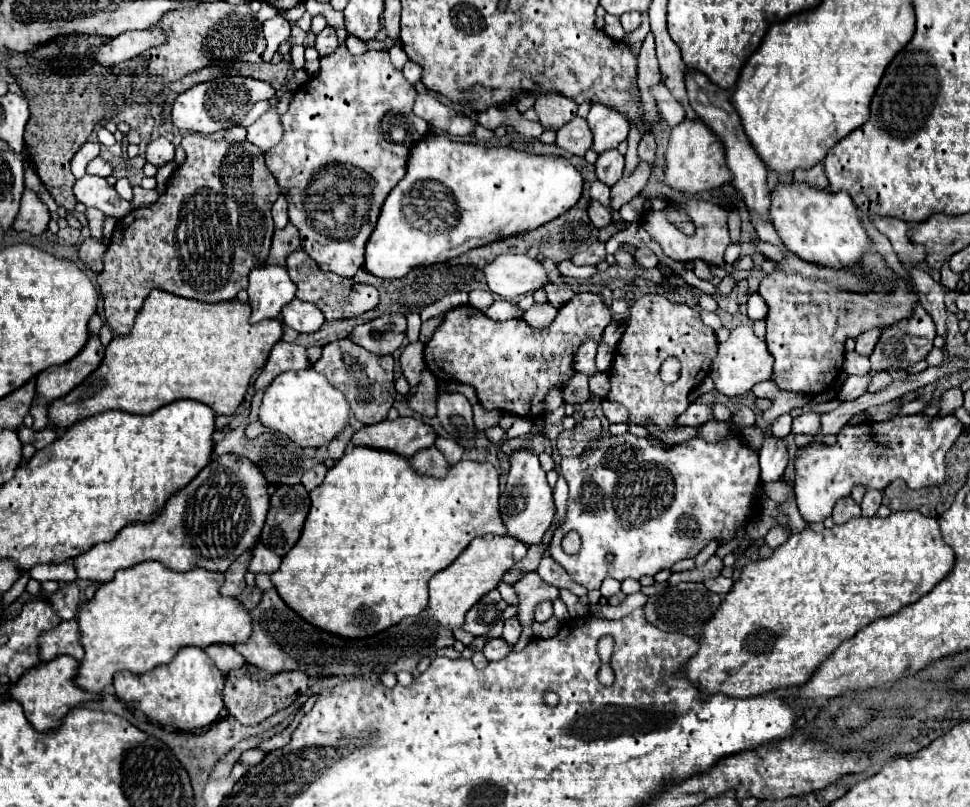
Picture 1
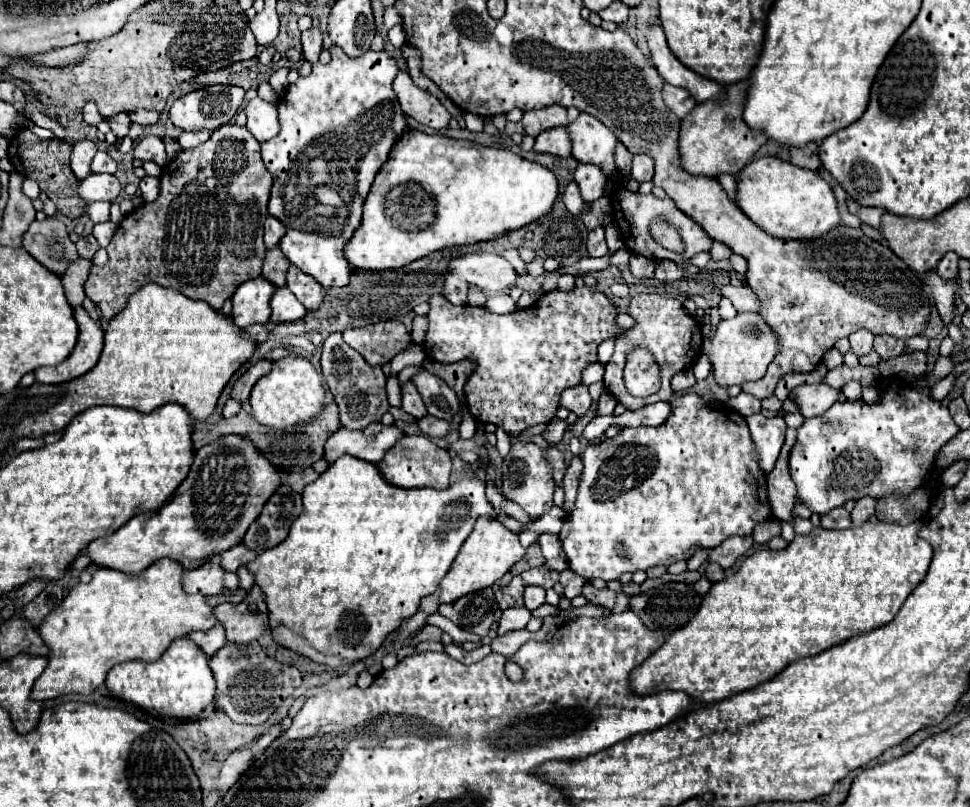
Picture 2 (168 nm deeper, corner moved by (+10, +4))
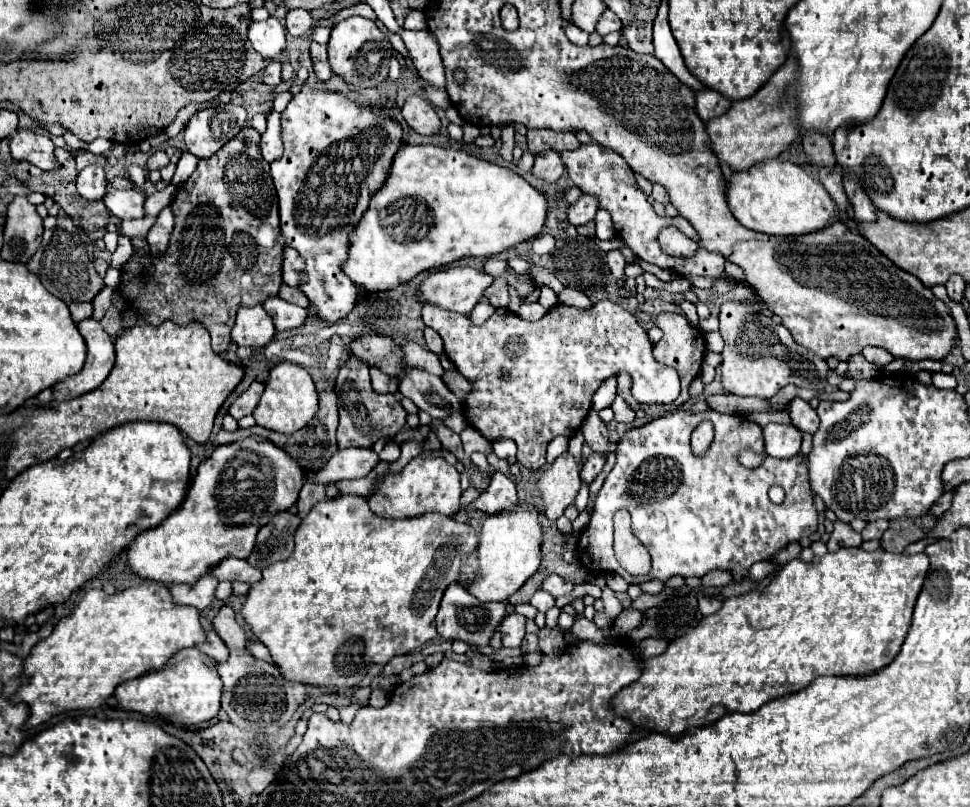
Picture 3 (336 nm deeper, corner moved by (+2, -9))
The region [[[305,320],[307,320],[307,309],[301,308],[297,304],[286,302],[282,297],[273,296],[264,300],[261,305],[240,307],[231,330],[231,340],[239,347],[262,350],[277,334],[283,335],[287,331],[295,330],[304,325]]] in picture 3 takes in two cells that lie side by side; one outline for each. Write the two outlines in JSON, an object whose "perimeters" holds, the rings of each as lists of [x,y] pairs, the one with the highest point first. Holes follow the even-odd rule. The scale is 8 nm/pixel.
{"perimeters":[[[[282,297],[267,298],[261,304],[265,312],[272,317],[278,335],[295,330],[304,325],[307,320],[307,309],[297,304],[286,302]]],[[[260,304],[240,307],[231,330],[231,340],[236,346],[262,350],[276,336],[272,317]]]]}

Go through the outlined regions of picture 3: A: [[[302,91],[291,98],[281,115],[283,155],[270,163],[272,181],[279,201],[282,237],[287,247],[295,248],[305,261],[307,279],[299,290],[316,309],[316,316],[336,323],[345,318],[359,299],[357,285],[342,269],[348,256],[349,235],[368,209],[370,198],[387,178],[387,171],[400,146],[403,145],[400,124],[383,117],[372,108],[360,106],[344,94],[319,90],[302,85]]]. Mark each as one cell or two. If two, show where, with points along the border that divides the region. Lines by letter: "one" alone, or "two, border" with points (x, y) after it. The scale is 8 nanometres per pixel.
A: one

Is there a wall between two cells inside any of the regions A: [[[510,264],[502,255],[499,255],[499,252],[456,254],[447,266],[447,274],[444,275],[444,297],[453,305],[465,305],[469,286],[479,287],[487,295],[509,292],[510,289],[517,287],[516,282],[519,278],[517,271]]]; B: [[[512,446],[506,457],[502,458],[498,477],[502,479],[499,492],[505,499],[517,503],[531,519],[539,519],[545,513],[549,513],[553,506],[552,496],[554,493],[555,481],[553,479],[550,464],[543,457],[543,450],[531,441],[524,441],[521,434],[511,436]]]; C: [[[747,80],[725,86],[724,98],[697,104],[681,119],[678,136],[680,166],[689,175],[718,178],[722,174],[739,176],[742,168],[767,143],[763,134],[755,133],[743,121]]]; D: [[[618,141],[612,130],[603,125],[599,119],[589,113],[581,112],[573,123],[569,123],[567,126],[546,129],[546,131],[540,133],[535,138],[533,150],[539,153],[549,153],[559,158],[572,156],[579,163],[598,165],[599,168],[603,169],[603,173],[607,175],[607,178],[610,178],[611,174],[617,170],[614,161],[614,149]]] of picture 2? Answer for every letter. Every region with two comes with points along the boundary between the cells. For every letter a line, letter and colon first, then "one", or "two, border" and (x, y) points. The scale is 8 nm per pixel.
A: one
B: one
C: one
D: two, border (567, 126), (566, 132), (571, 140), (570, 152), (572, 155)

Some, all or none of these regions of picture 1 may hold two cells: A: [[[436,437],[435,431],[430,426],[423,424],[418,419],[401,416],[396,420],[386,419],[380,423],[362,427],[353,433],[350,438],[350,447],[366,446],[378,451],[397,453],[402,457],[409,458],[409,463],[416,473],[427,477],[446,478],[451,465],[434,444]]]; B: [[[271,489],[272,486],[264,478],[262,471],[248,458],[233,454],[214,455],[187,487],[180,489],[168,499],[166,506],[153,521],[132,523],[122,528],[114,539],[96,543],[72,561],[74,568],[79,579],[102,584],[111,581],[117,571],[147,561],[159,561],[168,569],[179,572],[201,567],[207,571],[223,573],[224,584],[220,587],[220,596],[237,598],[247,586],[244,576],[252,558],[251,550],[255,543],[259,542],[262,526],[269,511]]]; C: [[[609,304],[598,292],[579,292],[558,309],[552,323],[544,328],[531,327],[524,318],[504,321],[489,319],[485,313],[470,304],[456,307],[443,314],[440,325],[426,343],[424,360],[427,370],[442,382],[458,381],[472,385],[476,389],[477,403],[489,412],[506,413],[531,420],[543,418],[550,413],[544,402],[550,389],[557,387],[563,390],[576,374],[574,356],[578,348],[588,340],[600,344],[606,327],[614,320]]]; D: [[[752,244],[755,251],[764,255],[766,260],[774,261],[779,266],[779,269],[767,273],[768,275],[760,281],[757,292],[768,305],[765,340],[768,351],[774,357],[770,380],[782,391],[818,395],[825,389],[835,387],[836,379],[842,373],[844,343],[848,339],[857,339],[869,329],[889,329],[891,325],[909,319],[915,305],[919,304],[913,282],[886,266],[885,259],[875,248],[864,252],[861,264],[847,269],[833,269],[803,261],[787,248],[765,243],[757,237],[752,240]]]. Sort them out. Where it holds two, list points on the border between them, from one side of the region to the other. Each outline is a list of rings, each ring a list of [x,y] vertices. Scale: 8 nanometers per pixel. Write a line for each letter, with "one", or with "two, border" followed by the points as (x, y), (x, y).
A: two, border (434, 445), (431, 444), (420, 448), (411, 458)
B: two, border (250, 551), (242, 552), (223, 573)
C: one
D: one

